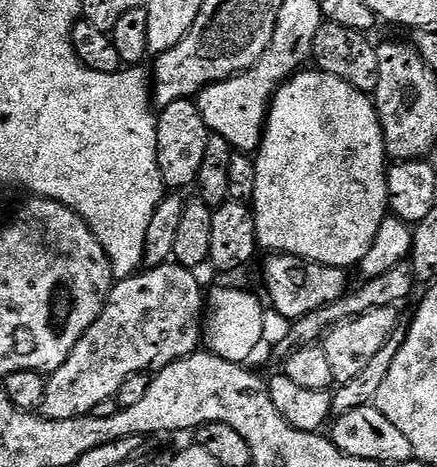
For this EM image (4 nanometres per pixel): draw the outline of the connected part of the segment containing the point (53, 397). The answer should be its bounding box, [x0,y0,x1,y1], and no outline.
[40,261,207,421]

